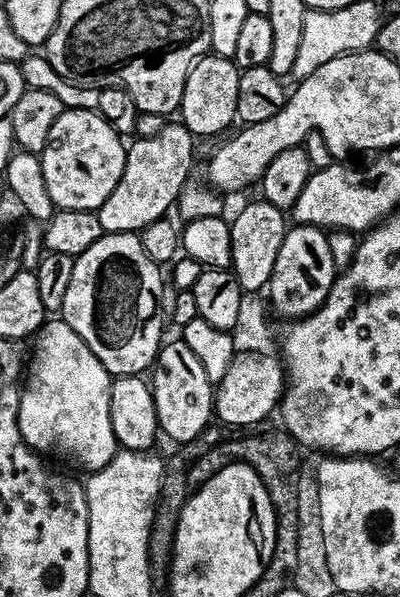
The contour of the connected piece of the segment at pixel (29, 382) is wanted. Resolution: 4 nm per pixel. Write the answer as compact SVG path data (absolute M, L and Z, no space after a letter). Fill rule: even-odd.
M63 320L46 321L36 335L36 342L19 400L17 423L23 440L42 456L58 454L86 466L86 471L101 470L119 449L111 432L109 370L103 368L75 328Z

